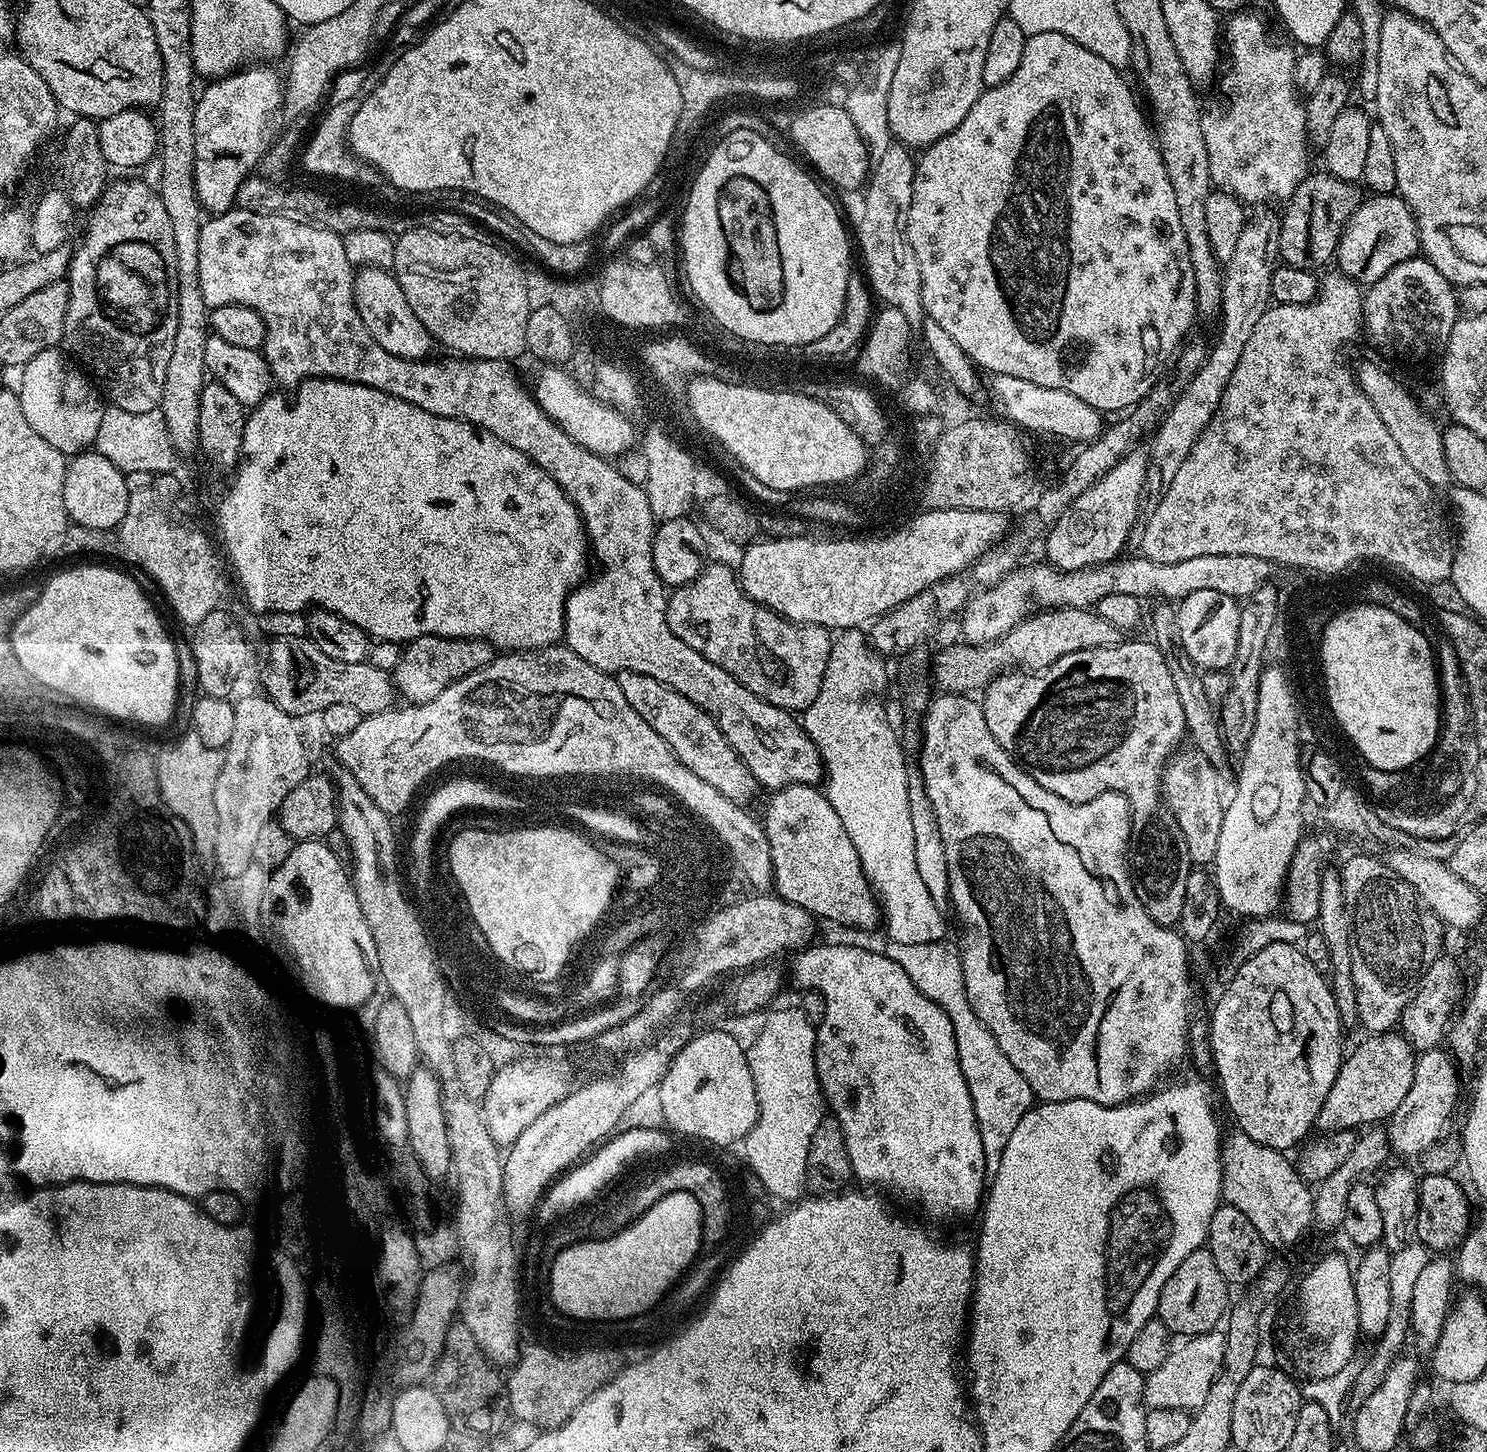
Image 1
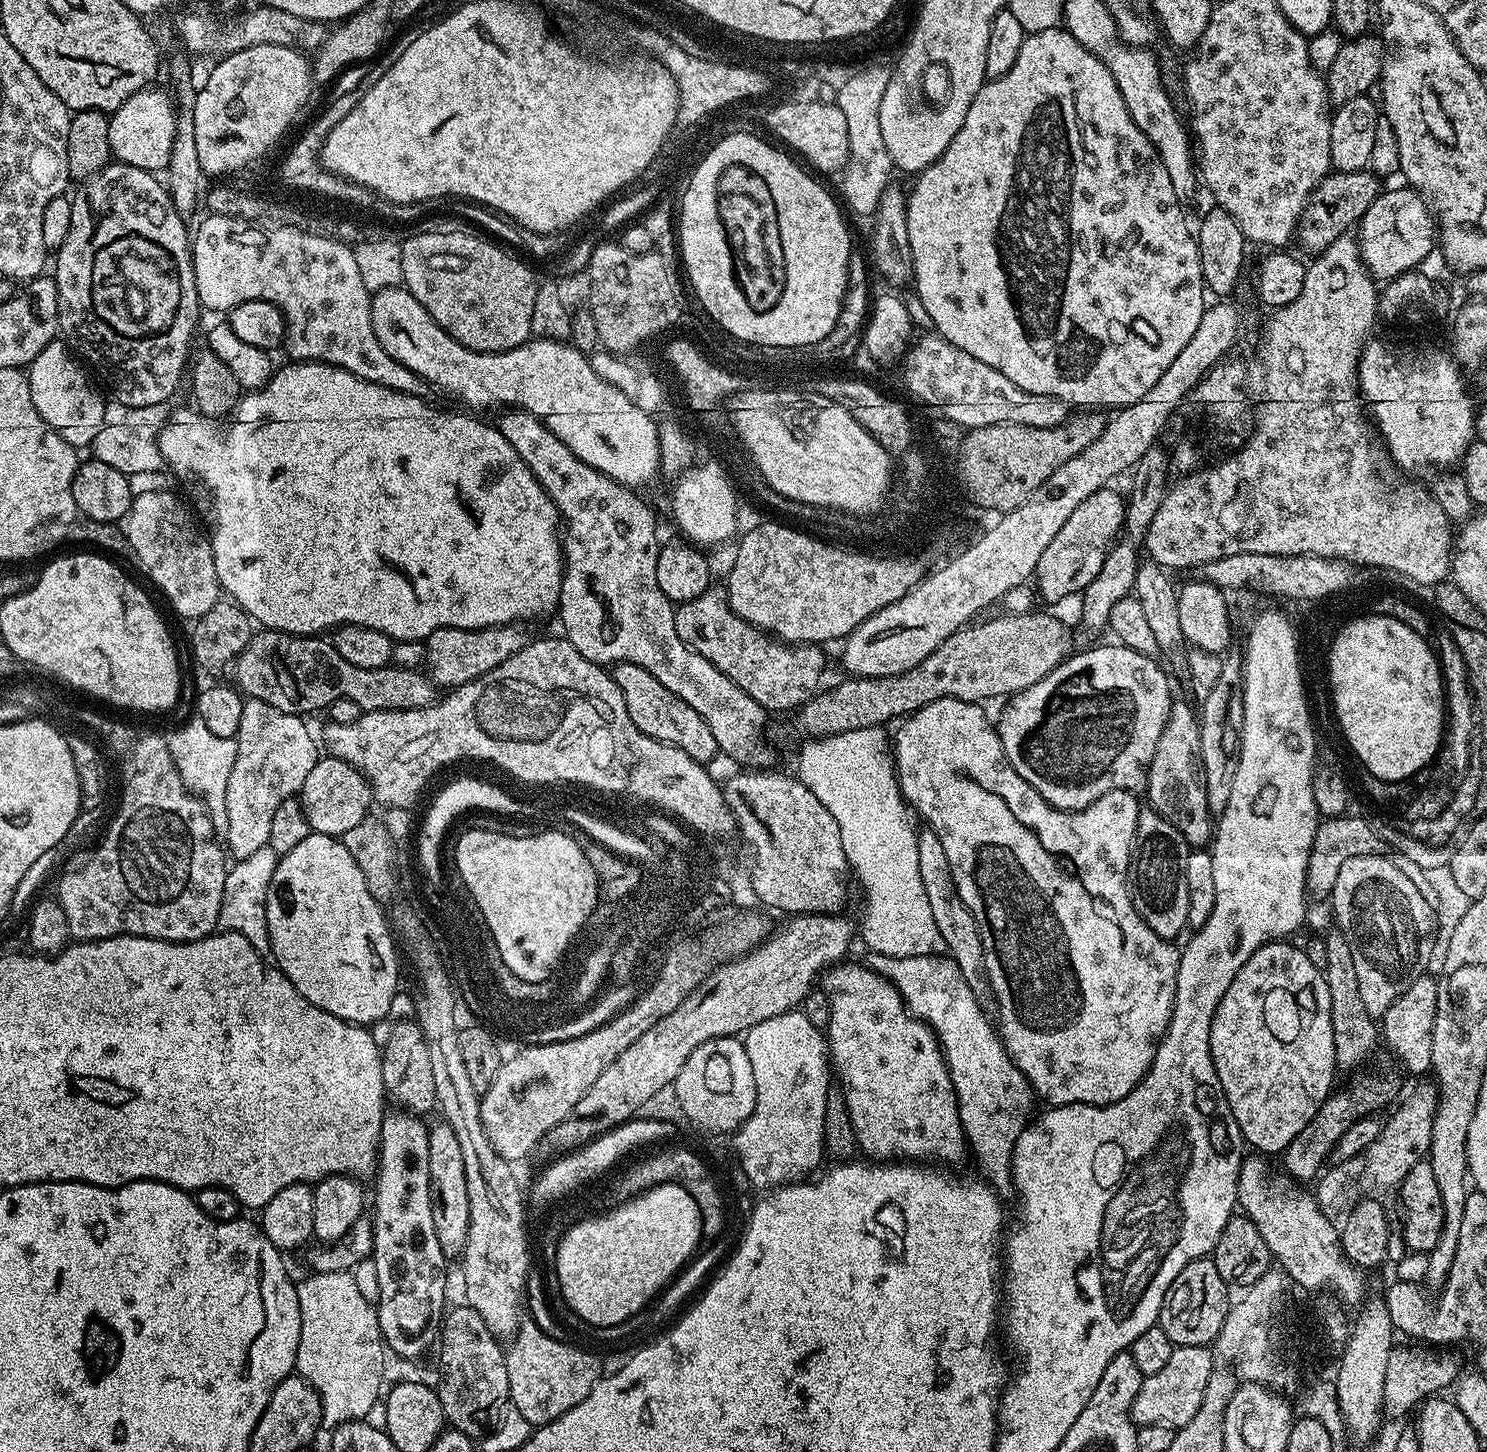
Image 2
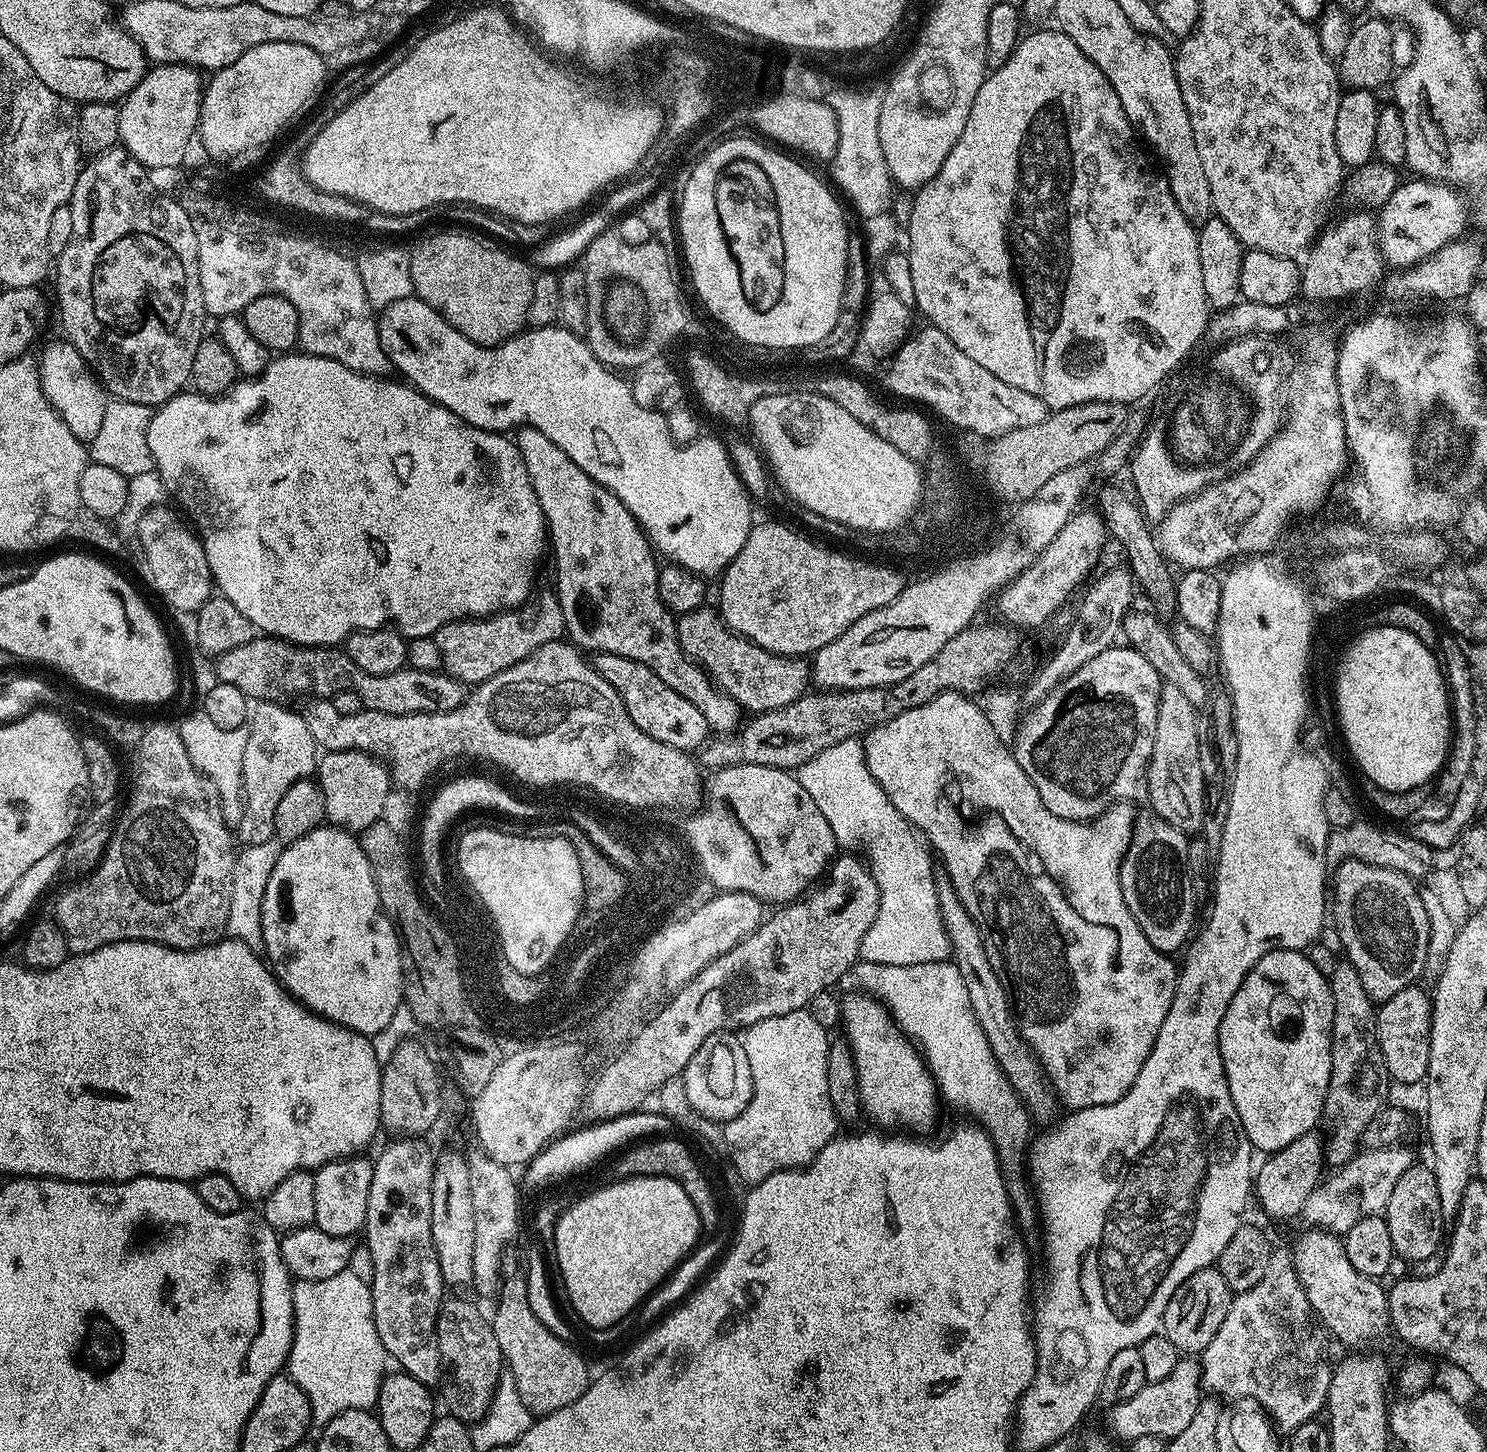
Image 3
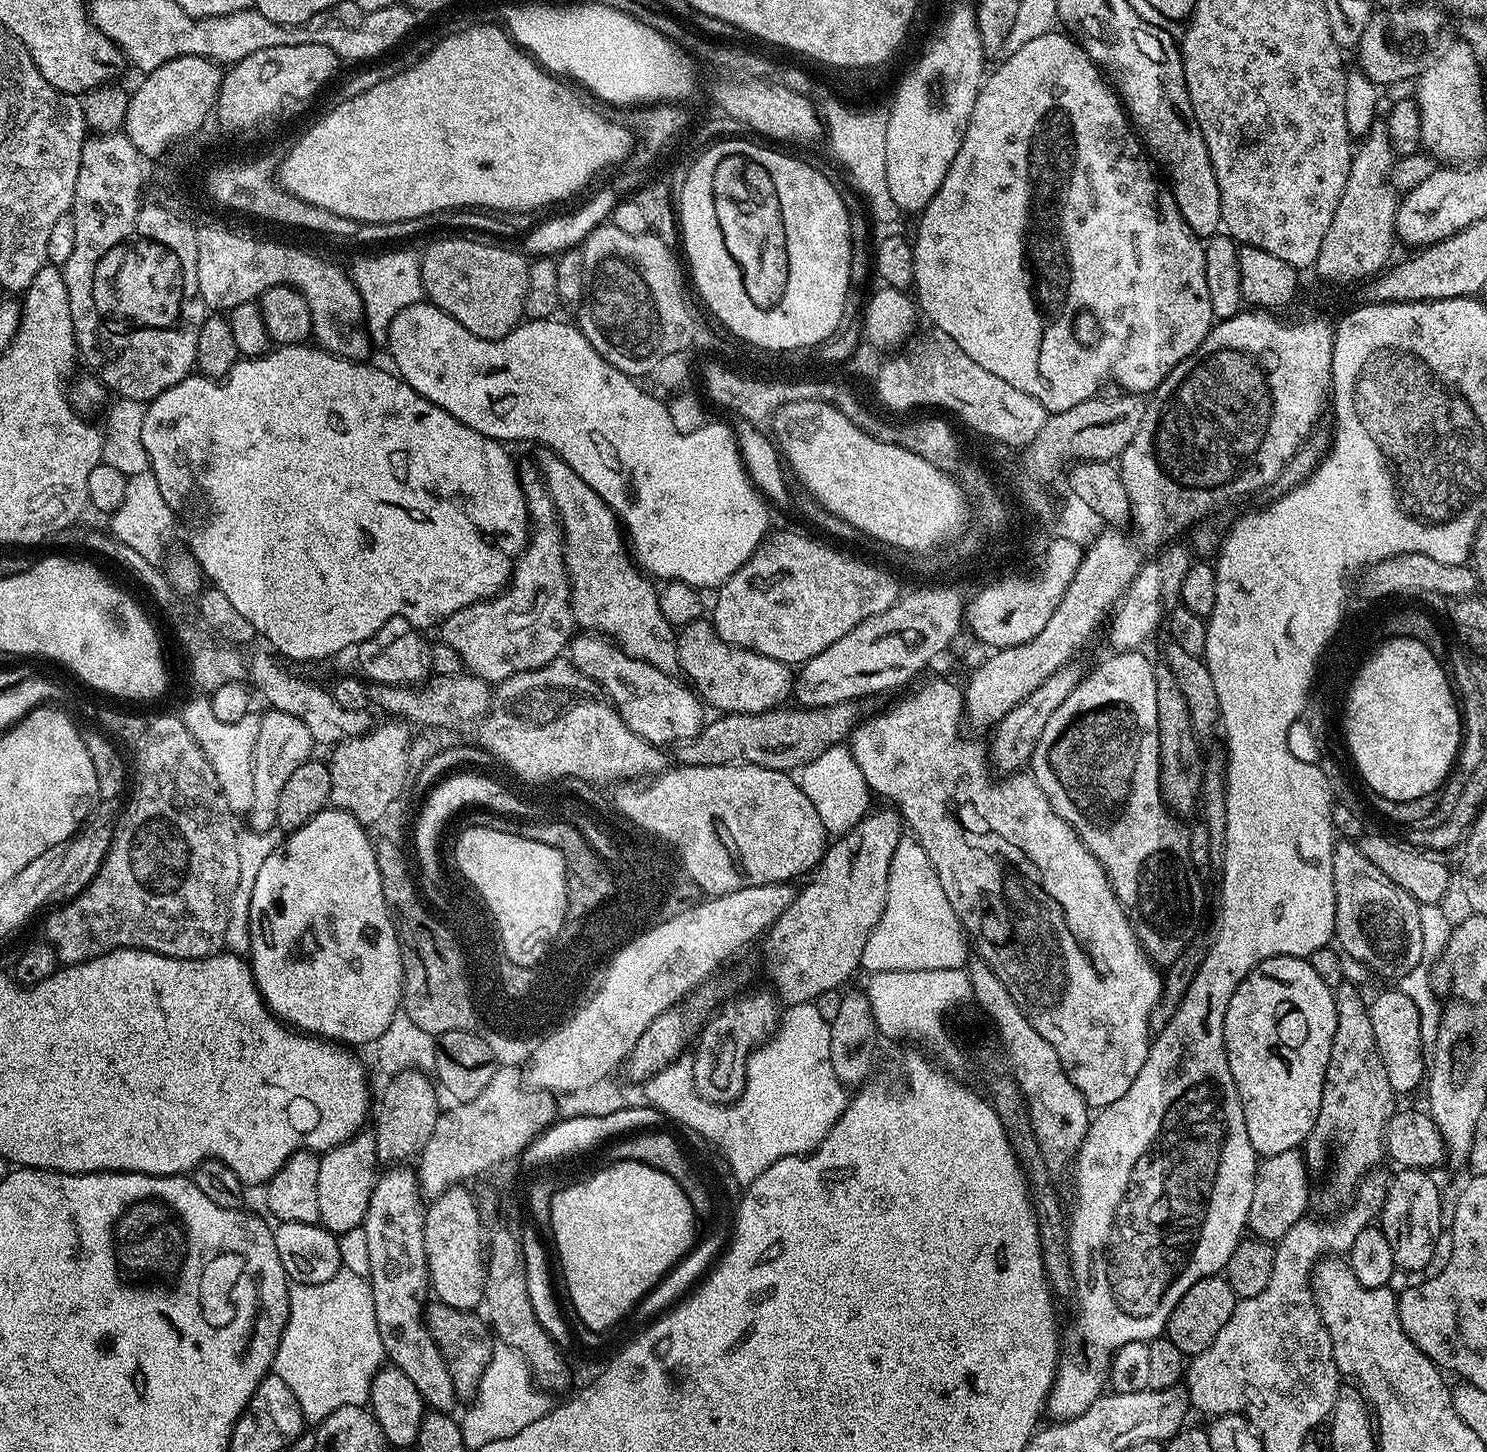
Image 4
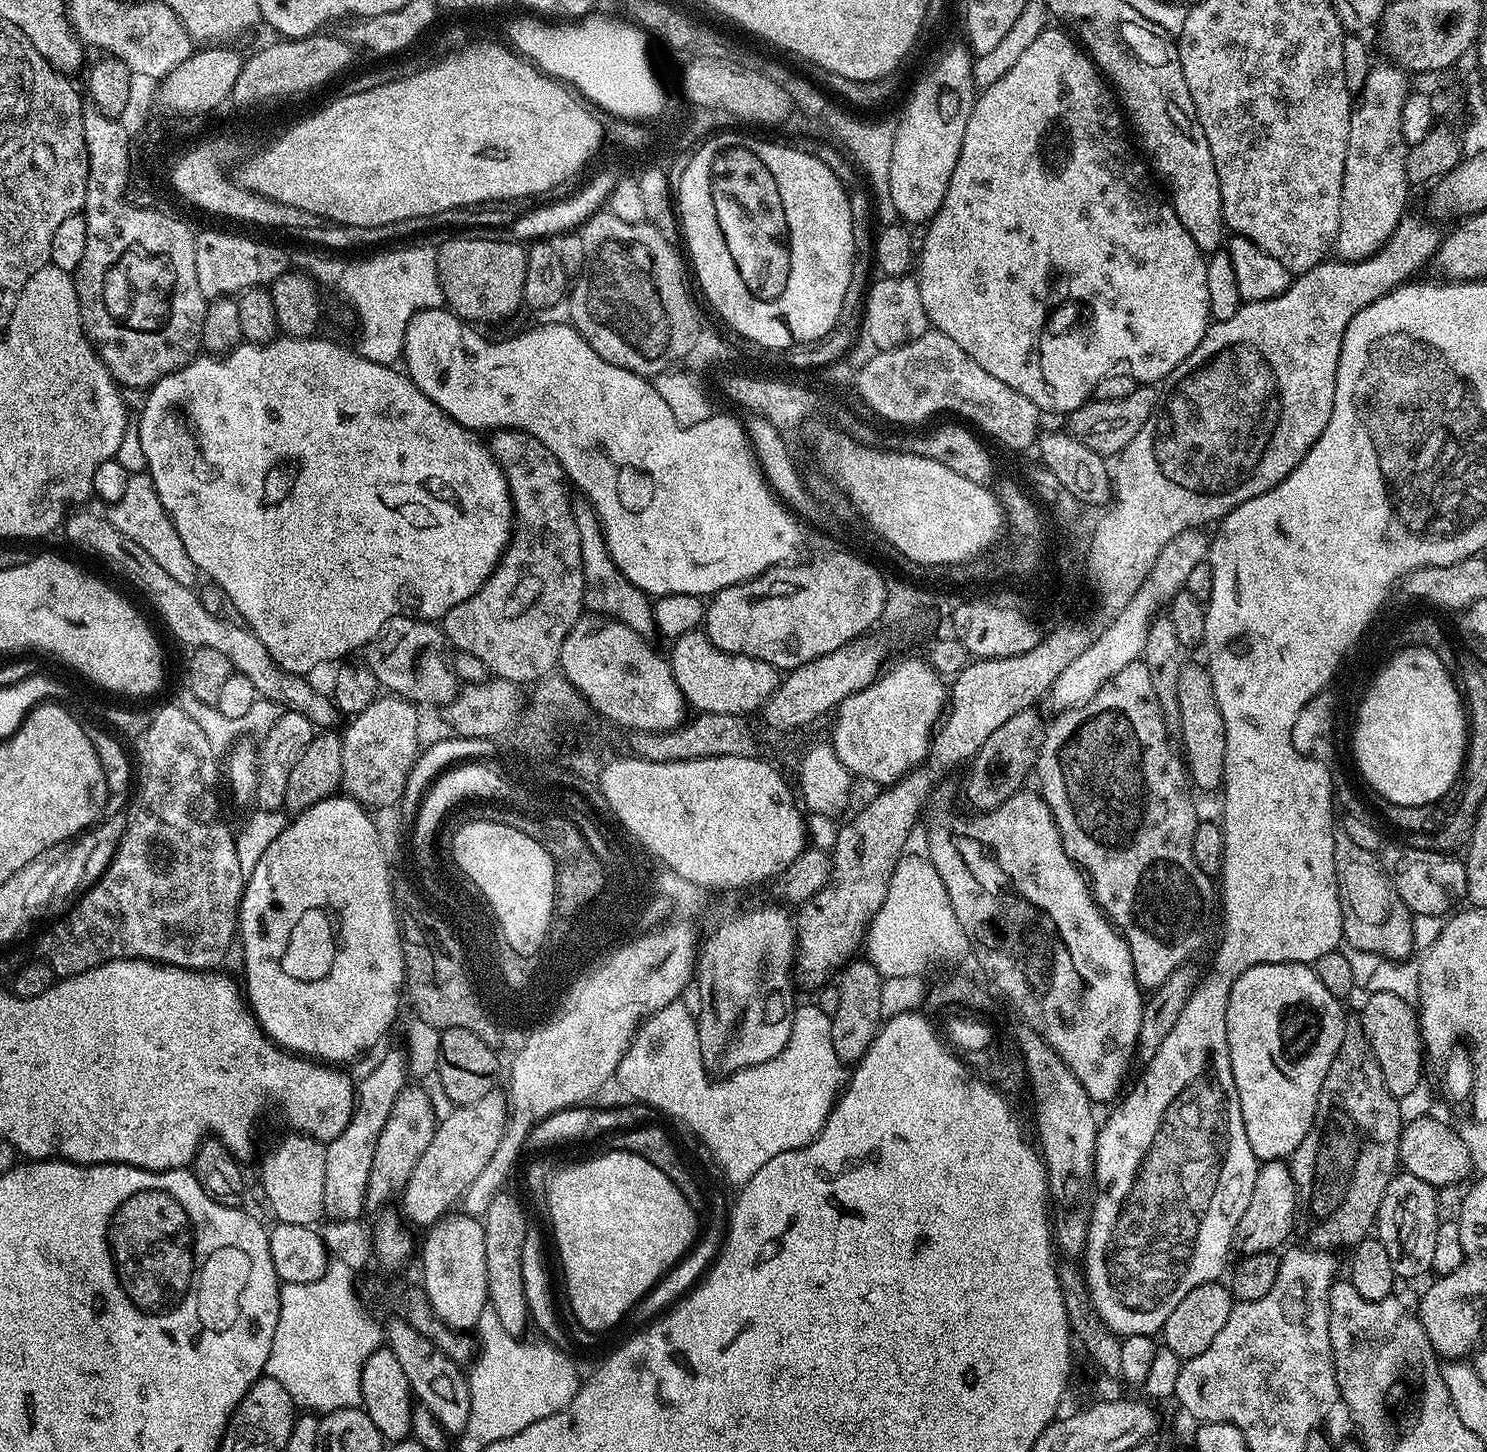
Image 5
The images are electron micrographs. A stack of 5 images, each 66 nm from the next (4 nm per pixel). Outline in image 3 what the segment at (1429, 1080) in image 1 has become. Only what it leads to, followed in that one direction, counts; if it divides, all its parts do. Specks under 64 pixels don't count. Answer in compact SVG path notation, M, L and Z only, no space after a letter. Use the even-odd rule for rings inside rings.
M1404 1147L1357 1151L1350 1162L1339 1167L1337 1172L1340 1173L1337 1176L1329 1175L1317 1184L1306 1202L1303 1219L1308 1219L1313 1229L1343 1234L1350 1230L1350 1226L1354 1226L1354 1222L1367 1216L1381 1215L1390 1202L1390 1193L1393 1192L1398 1178L1402 1178L1402 1174L1406 1174L1406 1170L1410 1170L1414 1163L1411 1150Z

